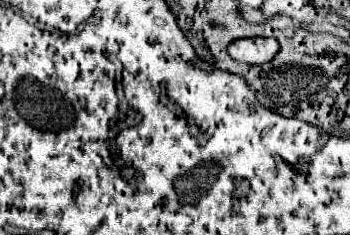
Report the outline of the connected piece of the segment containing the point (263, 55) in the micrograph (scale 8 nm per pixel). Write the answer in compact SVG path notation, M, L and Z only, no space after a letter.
M243 38L229 46L229 56L245 64L265 64L279 52L279 42L275 38Z

